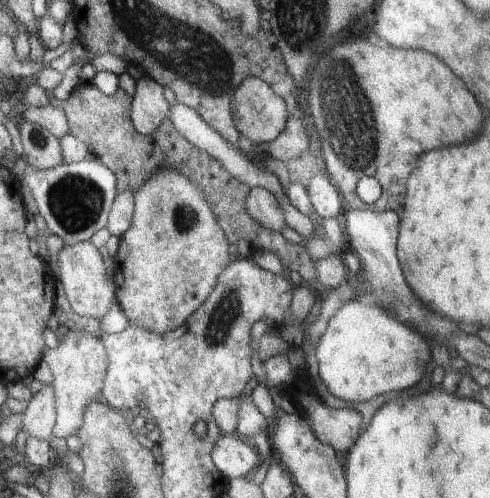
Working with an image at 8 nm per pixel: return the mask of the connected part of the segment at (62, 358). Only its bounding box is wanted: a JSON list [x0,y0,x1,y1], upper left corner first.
[45,330,109,440]

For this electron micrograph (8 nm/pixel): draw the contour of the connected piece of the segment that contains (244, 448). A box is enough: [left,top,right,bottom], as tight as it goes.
[214,434,261,480]

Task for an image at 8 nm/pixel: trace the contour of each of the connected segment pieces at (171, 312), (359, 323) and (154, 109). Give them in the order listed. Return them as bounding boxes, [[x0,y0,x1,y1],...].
[[113,167,231,335],[313,298,432,402],[130,75,170,135]]

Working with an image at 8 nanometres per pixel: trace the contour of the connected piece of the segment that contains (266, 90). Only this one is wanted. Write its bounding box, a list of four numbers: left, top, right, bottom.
[232,77,286,143]

